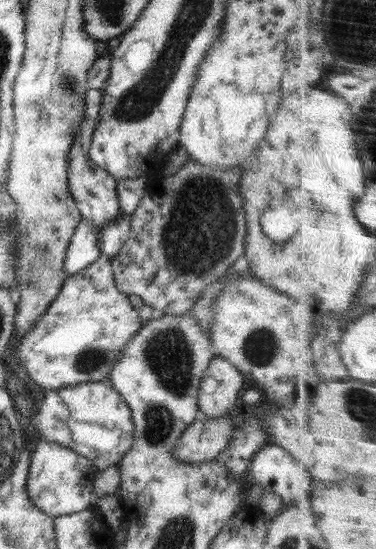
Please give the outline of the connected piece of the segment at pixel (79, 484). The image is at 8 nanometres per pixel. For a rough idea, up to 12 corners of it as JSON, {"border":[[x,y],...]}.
{"border":[[56,442],[33,445],[27,495],[53,517],[96,503],[98,470]]}

